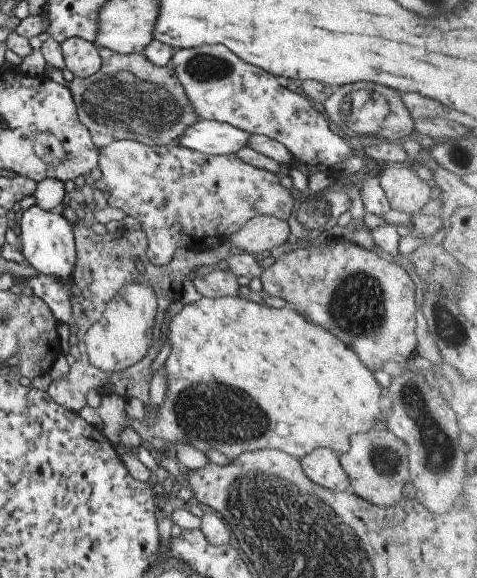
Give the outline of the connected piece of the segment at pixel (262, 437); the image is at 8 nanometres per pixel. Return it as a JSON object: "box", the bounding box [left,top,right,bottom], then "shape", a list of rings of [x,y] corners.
{"box":[152,294,385,461],"shape":[[[237,294],[223,297],[202,296],[197,302],[185,304],[181,311],[171,318],[168,324],[167,339],[169,339],[171,352],[162,365],[167,379],[167,388],[165,388],[163,402],[155,406],[157,410],[152,430],[158,439],[173,445],[186,443],[205,456],[209,450],[217,450],[231,461],[245,450],[274,449],[299,460],[315,448],[325,448],[335,454],[347,453],[348,439],[353,434],[370,431],[377,421],[377,416],[381,415],[381,406],[385,404],[379,394],[379,384],[374,380],[372,372],[357,359],[357,356],[349,348],[345,348],[343,342],[340,342],[333,334],[325,331],[321,326],[307,322],[290,306],[272,308],[249,302],[249,300],[239,298]]]}

